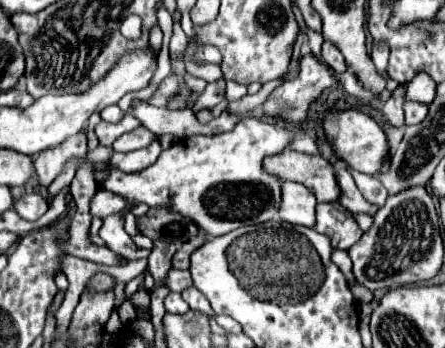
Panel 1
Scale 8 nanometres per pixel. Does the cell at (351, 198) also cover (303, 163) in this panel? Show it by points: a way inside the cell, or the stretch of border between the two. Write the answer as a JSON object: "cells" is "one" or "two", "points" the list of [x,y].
{"cells":"two","points":[[335,164],[335,173],[337,175],[338,185],[341,187],[342,190],[341,197],[338,199],[338,201]]}

